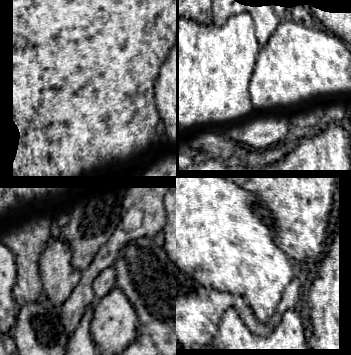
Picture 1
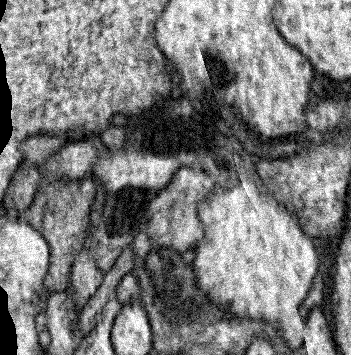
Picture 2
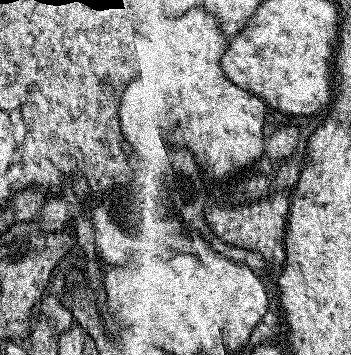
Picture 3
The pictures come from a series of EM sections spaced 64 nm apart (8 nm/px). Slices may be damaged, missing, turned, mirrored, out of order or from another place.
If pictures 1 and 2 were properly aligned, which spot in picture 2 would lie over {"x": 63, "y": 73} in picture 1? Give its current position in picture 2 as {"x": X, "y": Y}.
{"x": 84, "y": 25}

